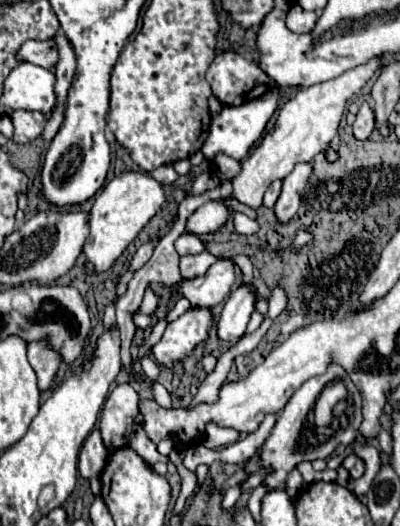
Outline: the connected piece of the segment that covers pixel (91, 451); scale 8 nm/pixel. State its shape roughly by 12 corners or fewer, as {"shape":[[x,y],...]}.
{"shape":[[94,429],[82,445],[78,471],[92,479],[104,469],[108,449]]}

